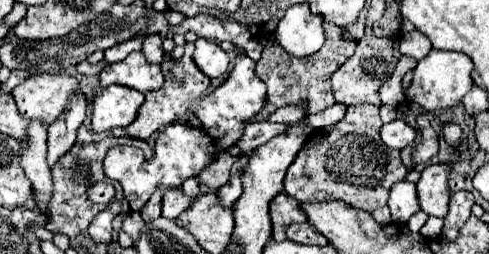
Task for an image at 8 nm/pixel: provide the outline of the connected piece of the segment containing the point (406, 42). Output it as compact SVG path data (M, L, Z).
M416 30L404 32L400 36L400 52L404 56L410 56L414 60L422 60L424 56L428 56L430 50L432 50L432 44L428 42L428 38Z

